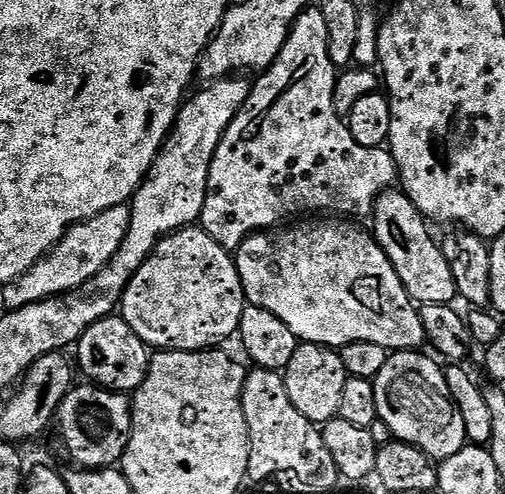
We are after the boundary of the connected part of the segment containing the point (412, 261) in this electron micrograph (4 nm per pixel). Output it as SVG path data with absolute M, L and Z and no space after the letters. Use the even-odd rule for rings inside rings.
M392 188L375 202L373 237L379 247L387 253L401 284L419 304L441 305L456 301L457 291L448 255L443 255L441 247L431 235L428 219L423 217L413 200L402 189Z

